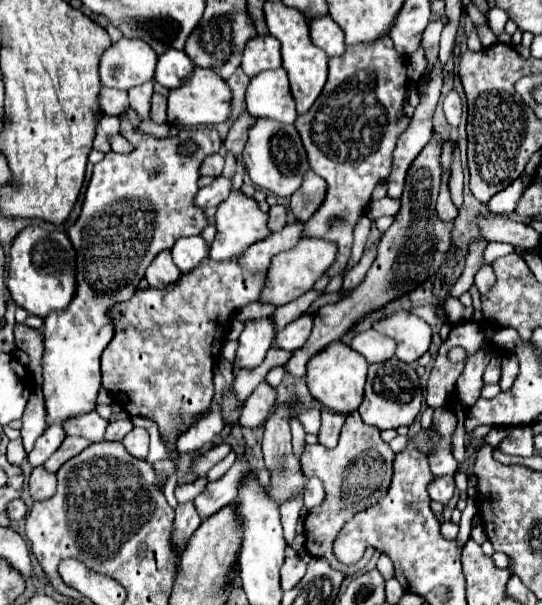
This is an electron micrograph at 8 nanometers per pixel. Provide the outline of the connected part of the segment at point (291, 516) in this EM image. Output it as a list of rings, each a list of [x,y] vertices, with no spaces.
[[[291,498],[291,502],[285,502],[281,506],[281,524],[283,524],[287,542],[293,542],[295,538],[295,524],[297,524],[301,508],[303,508],[303,498]]]

